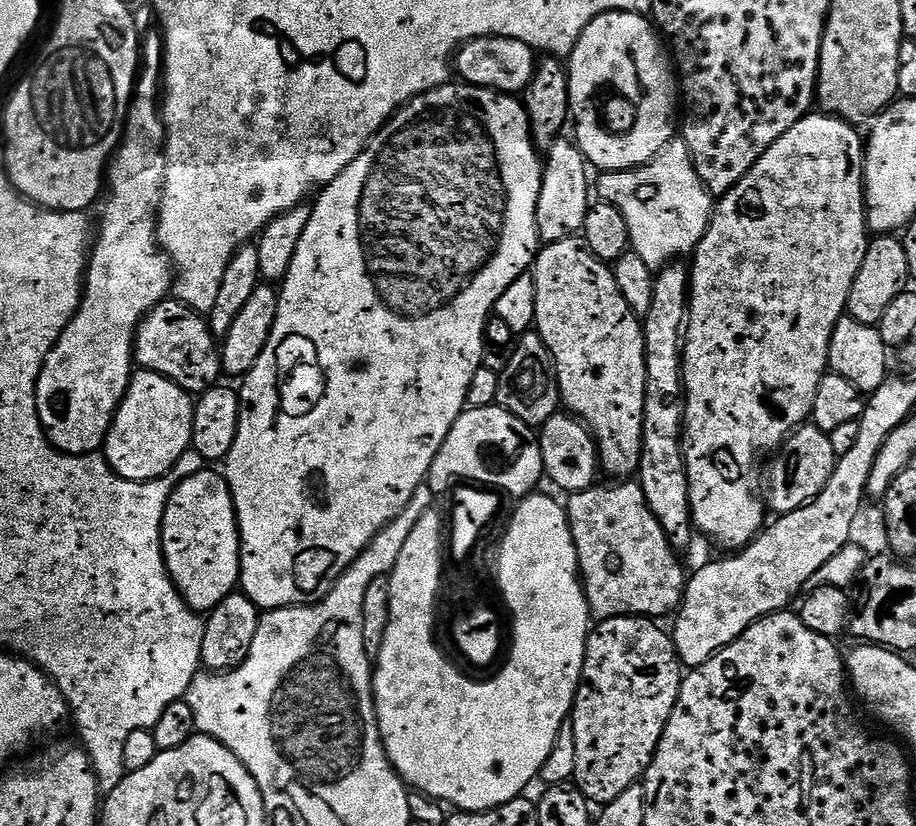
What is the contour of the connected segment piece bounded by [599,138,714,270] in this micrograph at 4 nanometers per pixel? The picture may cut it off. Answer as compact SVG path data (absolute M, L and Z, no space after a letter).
M673 139L649 164L641 164L631 172L605 172L599 178L599 199L622 210L622 218L626 218L626 226L630 230L631 251L636 252L638 258L646 262L646 266L659 270L667 264L679 261L684 255L687 257L695 253L700 240L706 234L708 223L712 221L714 197L698 178L683 139Z

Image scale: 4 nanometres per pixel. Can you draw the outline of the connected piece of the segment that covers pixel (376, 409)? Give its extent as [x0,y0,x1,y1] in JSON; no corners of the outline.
[222,82,543,609]

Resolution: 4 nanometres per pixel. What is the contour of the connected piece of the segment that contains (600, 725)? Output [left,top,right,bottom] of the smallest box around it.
[570,616,682,806]

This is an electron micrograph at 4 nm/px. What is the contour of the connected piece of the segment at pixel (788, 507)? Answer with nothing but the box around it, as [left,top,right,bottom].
[766,426,838,514]

